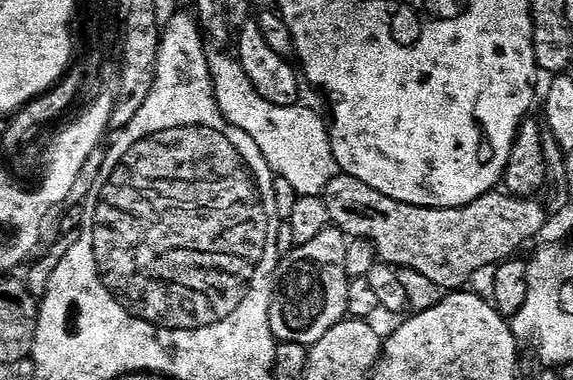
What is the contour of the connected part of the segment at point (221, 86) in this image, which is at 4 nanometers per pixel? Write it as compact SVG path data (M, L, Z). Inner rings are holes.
M213 53L207 58L209 76L213 79L213 99L217 101L217 107L223 112L223 116L227 119L236 116L232 119L235 128L243 128L243 132L247 132L247 136L255 140L259 152L263 152L263 160L267 160L274 175L289 181L297 195L321 194L326 184L339 172L337 161L331 152L326 119L321 119L309 106L284 106L271 104L271 100L263 100L251 80L247 80L247 72L243 72L232 53Z

